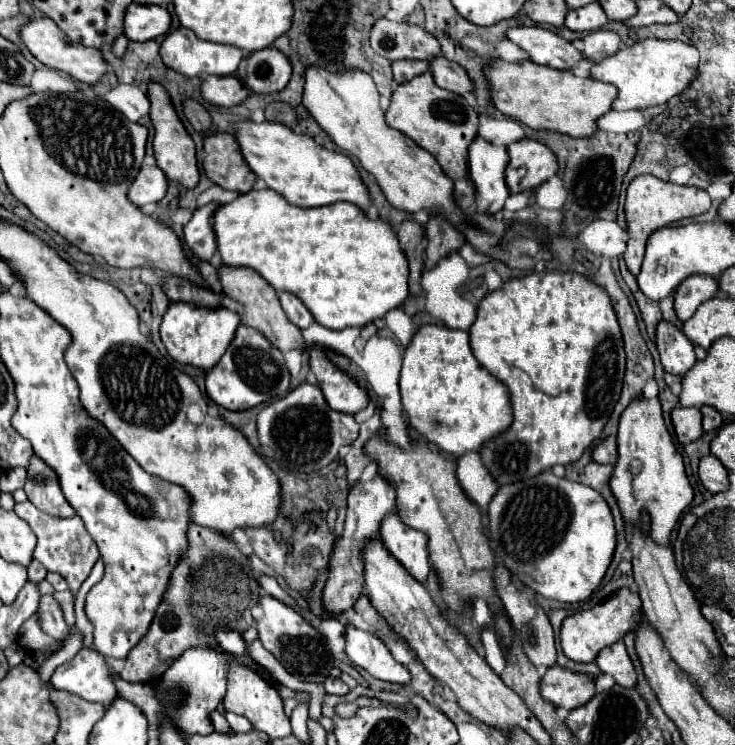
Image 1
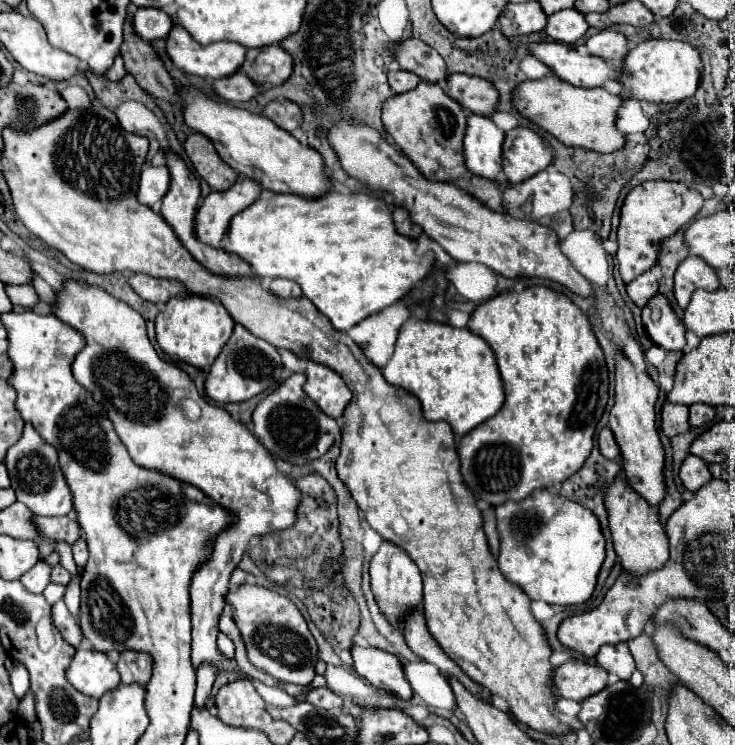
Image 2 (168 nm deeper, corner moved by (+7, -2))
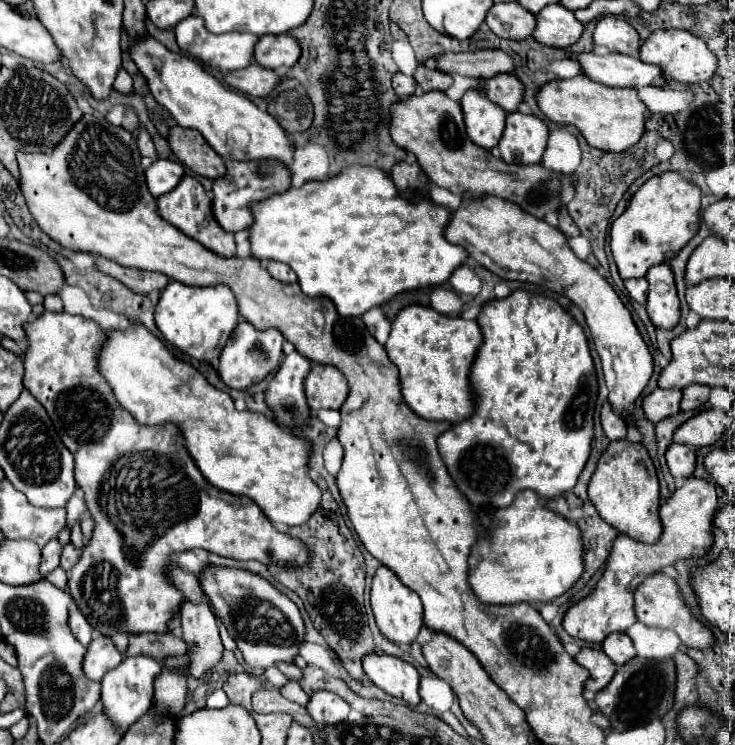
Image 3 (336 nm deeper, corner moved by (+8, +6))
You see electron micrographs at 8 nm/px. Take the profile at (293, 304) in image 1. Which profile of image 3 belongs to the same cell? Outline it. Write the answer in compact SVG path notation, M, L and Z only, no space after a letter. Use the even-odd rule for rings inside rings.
M269 260L269 262L267 262L267 270L269 270L269 274L271 274L275 280L279 280L279 282L297 282L297 276L293 274L293 270L291 270L287 264L283 264L283 262Z

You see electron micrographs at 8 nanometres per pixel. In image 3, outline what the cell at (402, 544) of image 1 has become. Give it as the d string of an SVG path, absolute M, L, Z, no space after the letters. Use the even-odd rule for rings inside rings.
M381 566L373 578L373 586L371 586L371 608L375 614L375 622L377 628L381 630L381 634L393 642L393 644L413 644L421 626L423 626L423 608L419 602L419 596L411 590L407 590L407 586L403 586L399 582L399 578L395 578L395 574L391 574L391 570L387 570L385 566Z

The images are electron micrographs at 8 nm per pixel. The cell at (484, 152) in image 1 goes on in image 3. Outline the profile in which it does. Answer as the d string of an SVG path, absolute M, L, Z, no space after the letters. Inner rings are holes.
M469 88L461 98L467 136L485 150L497 146L505 128L505 110L491 102L483 88Z

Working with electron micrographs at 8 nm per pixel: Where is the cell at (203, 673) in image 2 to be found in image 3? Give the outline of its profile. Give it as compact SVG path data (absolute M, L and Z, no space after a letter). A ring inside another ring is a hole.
M183 600L181 616L183 616L183 638L191 648L189 672L195 678L201 678L223 656L217 620L205 602L191 602L191 600Z

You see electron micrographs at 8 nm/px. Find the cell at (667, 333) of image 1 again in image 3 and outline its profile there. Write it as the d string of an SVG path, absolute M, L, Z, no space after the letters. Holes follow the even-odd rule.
M667 262L651 266L647 272L649 298L647 312L657 328L673 328L679 322L679 298L675 290L673 270Z

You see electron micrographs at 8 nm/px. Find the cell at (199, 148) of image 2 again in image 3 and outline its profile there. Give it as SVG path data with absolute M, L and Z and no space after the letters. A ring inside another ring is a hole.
M173 126L169 130L167 142L177 160L185 164L191 172L211 180L225 174L223 158L205 142L205 138L197 130Z

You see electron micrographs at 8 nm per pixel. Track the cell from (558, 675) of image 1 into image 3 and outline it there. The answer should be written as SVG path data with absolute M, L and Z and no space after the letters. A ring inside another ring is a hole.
M583 648L575 660L589 670L591 678L587 680L587 690L593 690L593 692L599 692L603 690L611 678L615 676L617 672L617 666L607 658L607 654L603 650L597 650L597 648Z

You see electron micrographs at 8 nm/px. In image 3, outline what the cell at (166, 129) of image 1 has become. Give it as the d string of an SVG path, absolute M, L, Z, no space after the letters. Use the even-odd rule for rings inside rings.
M183 176L183 182L179 182L179 186L163 196L157 198L157 212L163 220L167 220L169 224L173 224L177 230L181 230L183 234L199 240L205 248L213 250L215 254L221 256L235 256L235 240L231 232L225 232L213 216L213 204L207 198L203 186L191 178L191 176Z

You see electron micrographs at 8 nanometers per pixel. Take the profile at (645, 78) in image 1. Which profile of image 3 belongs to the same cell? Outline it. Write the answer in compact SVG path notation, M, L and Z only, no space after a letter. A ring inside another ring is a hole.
M657 30L641 44L641 60L651 62L655 66L663 66L663 74L667 74L667 82L679 84L695 84L701 80L709 80L717 70L717 58L707 48L703 38L687 32L687 30Z

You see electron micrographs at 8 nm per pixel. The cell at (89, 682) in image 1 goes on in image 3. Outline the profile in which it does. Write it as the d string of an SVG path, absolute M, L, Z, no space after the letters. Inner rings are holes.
M99 636L87 648L87 656L83 660L83 672L87 674L87 678L99 682L103 678L103 674L107 674L107 670L113 670L121 660L123 660L123 656L119 654L119 650L111 642L111 638Z

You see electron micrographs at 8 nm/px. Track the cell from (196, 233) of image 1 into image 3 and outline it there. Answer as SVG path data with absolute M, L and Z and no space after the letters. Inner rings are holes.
M229 160L225 176L213 182L213 212L217 222L227 232L247 230L253 224L251 206L267 200L273 194L281 194L291 186L291 172L277 160Z

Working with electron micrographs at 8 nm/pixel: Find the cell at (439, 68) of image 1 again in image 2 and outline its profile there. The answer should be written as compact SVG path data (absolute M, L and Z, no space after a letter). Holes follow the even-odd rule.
M448 74L446 86L448 96L474 114L486 116L492 114L496 108L498 92L488 80L466 74Z

